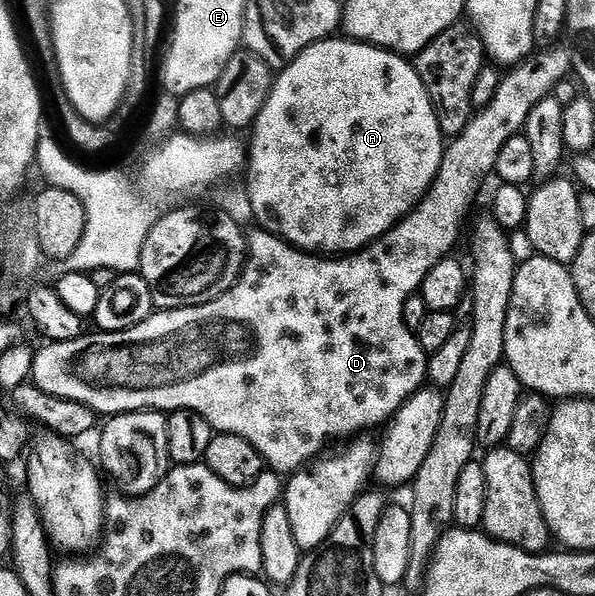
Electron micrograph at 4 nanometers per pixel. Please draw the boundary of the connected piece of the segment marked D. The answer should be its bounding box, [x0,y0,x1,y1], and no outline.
[31,49,570,473]

